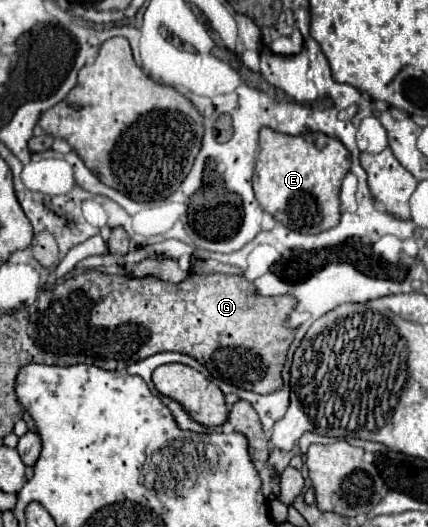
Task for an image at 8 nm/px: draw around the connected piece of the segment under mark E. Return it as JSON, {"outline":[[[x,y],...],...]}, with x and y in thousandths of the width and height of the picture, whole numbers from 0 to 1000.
{"outline":[[[607,247],[607,292],[593,323],[593,368],[607,391],[678,436],[743,444],[794,421],[794,353],[818,323],[818,288],[776,258],[720,250],[701,258]]]}

